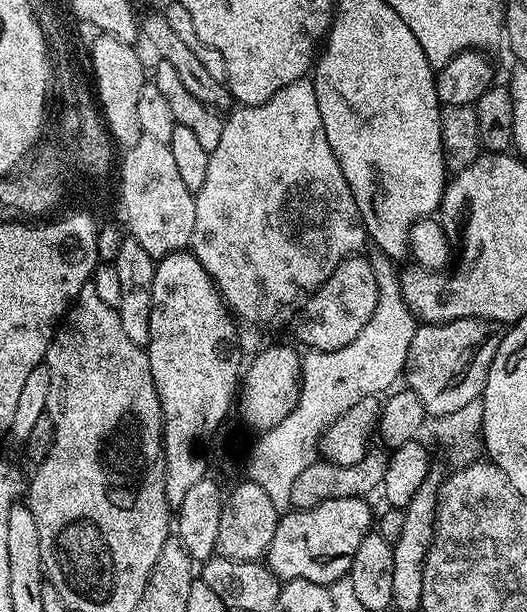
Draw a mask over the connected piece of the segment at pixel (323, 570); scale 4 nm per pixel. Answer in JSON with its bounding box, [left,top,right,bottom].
[267,496,375,586]

